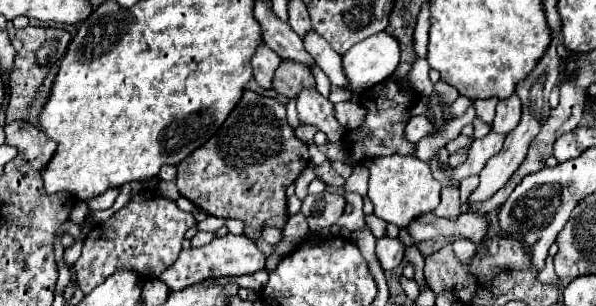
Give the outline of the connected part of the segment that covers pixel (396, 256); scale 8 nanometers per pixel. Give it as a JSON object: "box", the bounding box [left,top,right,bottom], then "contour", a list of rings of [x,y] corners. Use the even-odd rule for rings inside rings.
{"box":[377,236,405,272],"contour":[[[385,236],[377,240],[377,258],[385,272],[391,272],[393,268],[397,268],[403,262],[403,254],[405,254],[405,246],[399,238]]]}

